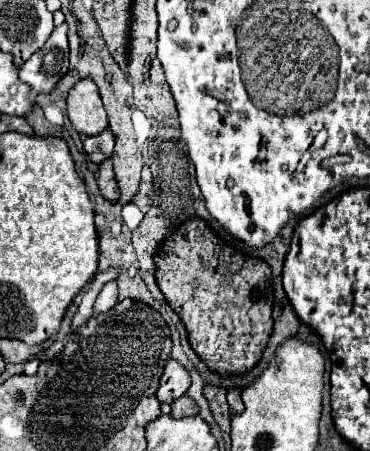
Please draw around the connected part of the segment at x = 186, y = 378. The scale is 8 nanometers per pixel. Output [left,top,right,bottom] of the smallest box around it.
[157,360,191,404]

